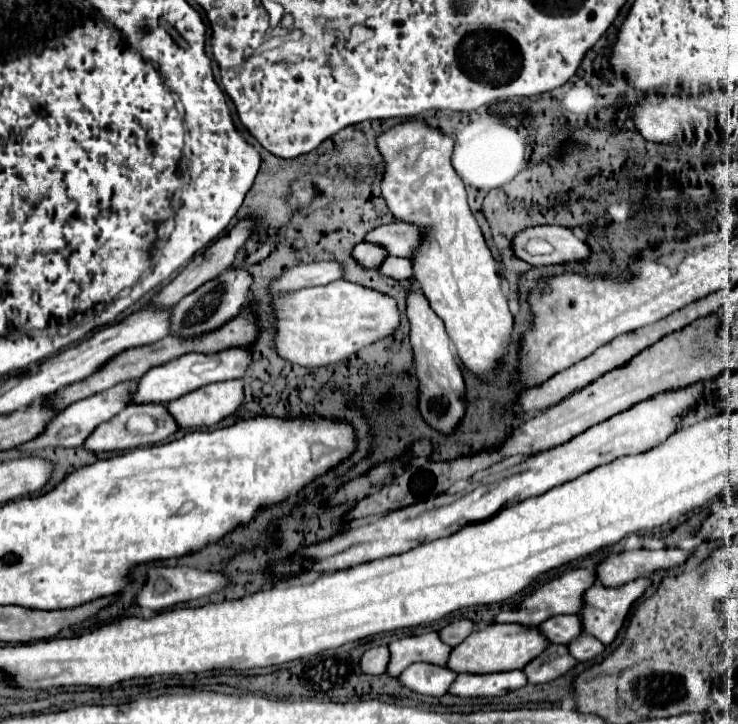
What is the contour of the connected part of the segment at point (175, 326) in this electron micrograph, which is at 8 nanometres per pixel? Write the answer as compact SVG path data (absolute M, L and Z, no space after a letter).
M244 267L226 269L222 275L200 285L194 293L178 301L178 307L172 313L172 333L180 337L194 337L194 335L202 335L206 331L212 331L224 325L226 321L236 317L242 305L248 301L250 287L252 287L252 275L248 269Z

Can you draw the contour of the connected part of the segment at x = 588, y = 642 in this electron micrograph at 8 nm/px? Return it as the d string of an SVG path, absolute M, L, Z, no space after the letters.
M582 633L578 639L574 639L574 643L568 645L568 649L570 649L570 653L572 653L578 661L592 661L592 659L600 657L606 647L602 645L602 641L594 639L592 635Z

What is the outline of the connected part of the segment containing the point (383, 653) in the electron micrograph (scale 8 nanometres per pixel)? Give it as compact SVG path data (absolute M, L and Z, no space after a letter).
M376 645L362 655L360 667L368 675L382 675L386 673L388 663L390 663L390 649L386 645Z

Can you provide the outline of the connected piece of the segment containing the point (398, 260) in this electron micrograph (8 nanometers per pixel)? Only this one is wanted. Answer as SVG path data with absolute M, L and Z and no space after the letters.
M388 257L382 265L380 265L380 271L388 277L394 277L398 281L402 279L408 279L412 277L414 273L414 265L412 265L412 259L410 257Z

